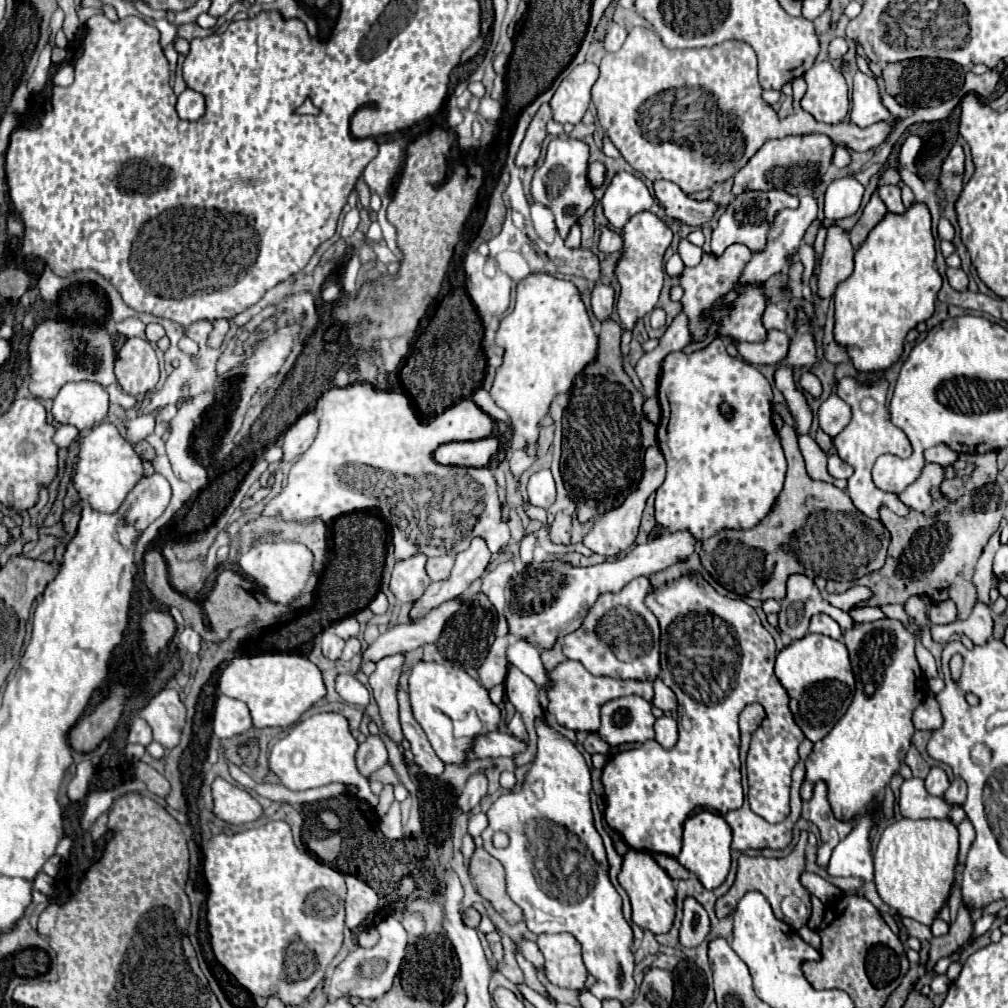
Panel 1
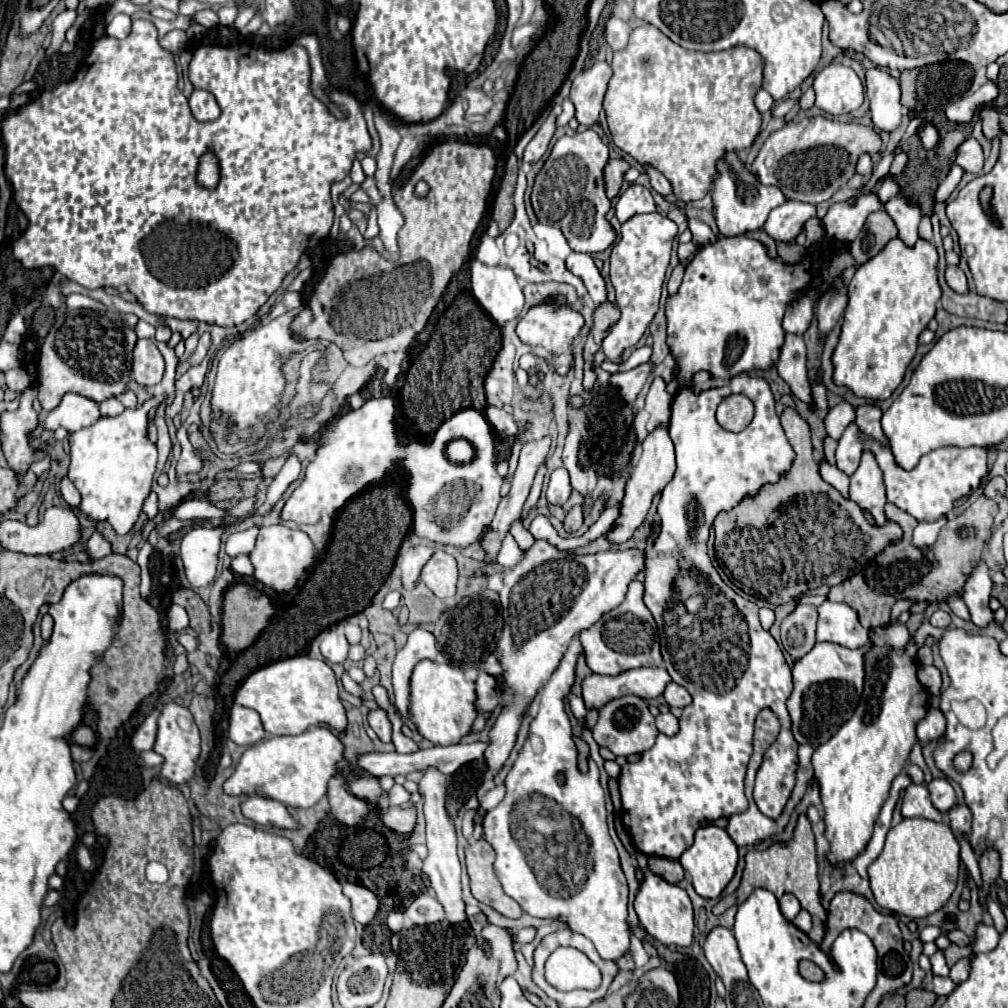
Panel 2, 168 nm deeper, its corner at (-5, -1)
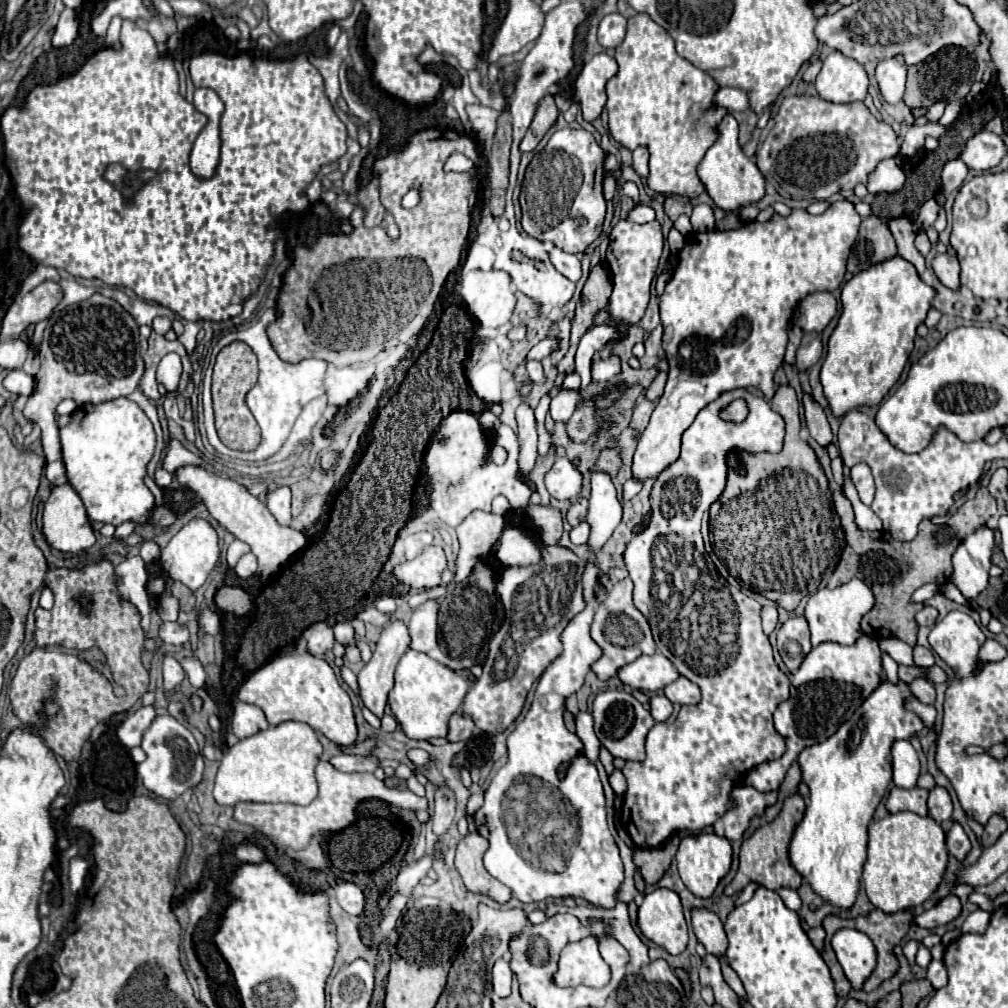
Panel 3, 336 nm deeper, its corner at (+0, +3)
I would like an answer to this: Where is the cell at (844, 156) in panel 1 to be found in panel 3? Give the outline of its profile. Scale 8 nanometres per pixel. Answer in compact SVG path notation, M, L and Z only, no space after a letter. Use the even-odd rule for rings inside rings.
M890 157L890 159L884 159L876 165L876 169L868 175L868 191L870 193L894 193L898 191L902 185L904 185L904 171L898 163L896 157Z

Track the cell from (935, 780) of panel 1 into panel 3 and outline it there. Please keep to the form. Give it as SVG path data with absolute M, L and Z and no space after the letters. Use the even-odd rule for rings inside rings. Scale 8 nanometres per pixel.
M936 785L930 791L930 797L928 797L928 815L936 823L948 821L952 817L952 799L950 799L950 793L944 787Z

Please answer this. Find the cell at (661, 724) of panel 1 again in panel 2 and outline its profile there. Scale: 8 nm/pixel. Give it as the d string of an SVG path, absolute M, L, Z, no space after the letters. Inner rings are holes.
M659 713L657 717L657 729L665 735L675 735L679 731L679 725L677 725L677 717L673 713Z

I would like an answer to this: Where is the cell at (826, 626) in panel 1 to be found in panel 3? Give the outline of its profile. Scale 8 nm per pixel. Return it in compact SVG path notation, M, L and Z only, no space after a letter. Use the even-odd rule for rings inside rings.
M852 579L846 585L840 585L836 589L820 589L814 595L810 595L808 605L806 605L806 621L810 625L810 633L812 633L812 645L820 645L824 641L834 641L840 645L852 645L860 635L860 619L864 617L864 613L868 613L868 609L872 609L874 605L874 597L872 597L872 589L868 589L868 585L864 585L860 579Z

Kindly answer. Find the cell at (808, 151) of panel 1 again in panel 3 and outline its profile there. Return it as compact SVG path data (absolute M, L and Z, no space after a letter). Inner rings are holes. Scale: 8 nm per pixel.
M786 97L776 115L776 125L764 139L756 153L756 165L766 181L782 195L792 199L828 199L842 189L854 189L858 183L866 185L866 175L876 167L878 161L896 157L900 139L890 125L878 121L864 103L836 105L820 97Z

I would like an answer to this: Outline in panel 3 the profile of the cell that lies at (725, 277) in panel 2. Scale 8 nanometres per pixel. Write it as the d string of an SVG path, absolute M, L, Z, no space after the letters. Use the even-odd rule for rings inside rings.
M840 199L840 201L834 201L830 203L830 207L820 213L820 215L810 215L806 213L804 209L792 209L790 217L780 217L780 215L774 215L772 221L768 223L758 223L758 221L752 221L752 223L746 223L744 227L740 227L738 231L706 231L706 233L690 233L686 235L686 243L678 255L678 265L674 269L674 275L672 279L666 283L666 289L664 293L660 295L660 321L662 321L662 327L664 327L664 337L662 337L662 347L666 351L666 357L668 357L668 365L670 365L670 371L668 371L668 381L666 381L666 389L664 389L664 395L660 397L660 401L656 403L654 407L654 413L650 417L650 423L648 427L644 429L640 441L638 441L638 447L636 447L636 453L634 453L634 463L632 463L632 477L638 479L638 481L646 481L650 477L658 477L664 469L668 469L680 455L680 433L694 421L696 413L706 407L708 403L716 401L720 397L720 393L724 391L730 391L730 389L738 389L738 387L758 387L762 389L764 397L770 401L776 393L776 385L772 381L776 369L782 365L782 359L784 359L784 349L786 349L786 331L788 331L788 323L792 319L792 311L794 307L798 305L798 301L802 301L808 293L814 293L814 291L834 291L840 287L842 279L844 279L844 273L846 273L846 261L848 261L848 255L850 255L850 249L856 241L856 235L858 235L858 227L860 227L860 215L856 213L854 209L854 203L850 203L848 199Z

